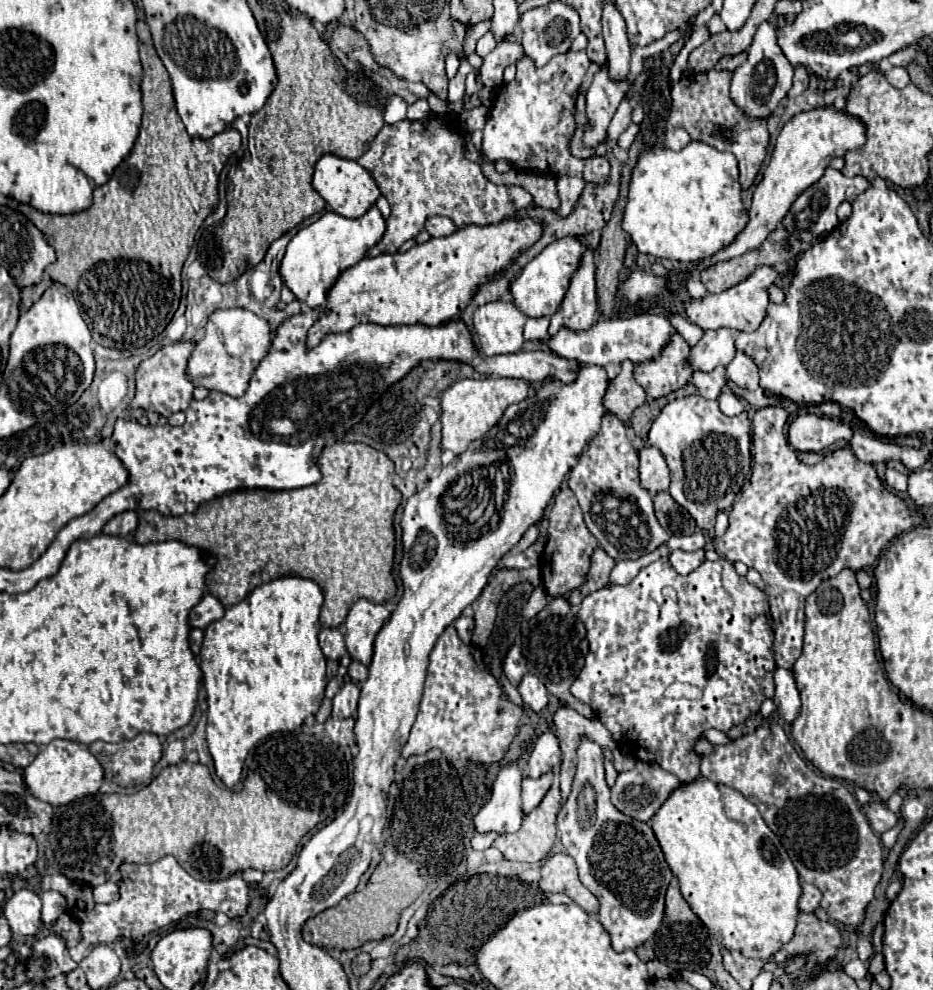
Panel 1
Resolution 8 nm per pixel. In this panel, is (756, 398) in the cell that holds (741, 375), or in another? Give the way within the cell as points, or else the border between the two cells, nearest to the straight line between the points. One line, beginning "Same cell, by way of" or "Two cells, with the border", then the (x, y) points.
Two cells, with the border (727, 380), (732, 381), (732, 383), (735, 383), (742, 389), (750, 391), (755, 391), (759, 387)

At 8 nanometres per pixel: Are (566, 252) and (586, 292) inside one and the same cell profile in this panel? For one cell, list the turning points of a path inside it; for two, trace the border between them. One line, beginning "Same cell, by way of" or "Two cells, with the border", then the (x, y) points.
Two cells, with the border (551, 318), (560, 308), (572, 275), (580, 266), (581, 254), (584, 254), (585, 251), (583, 239)

